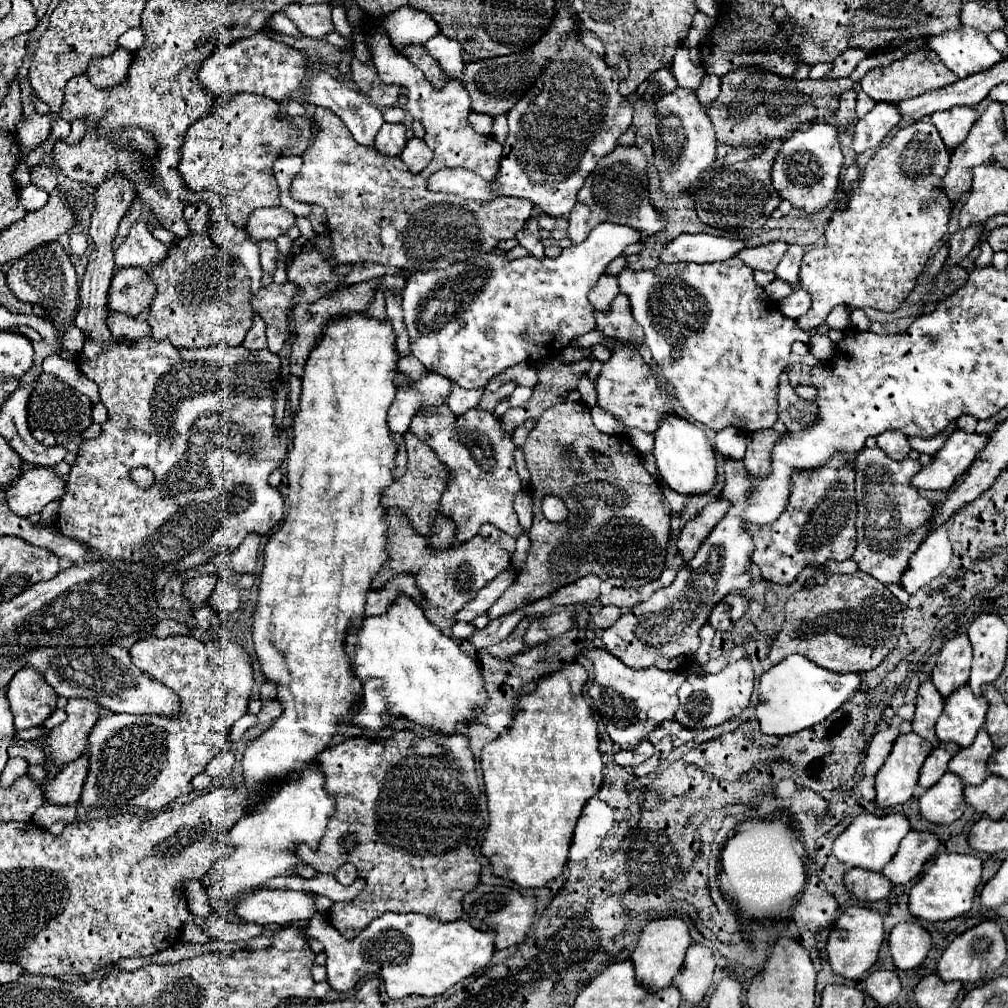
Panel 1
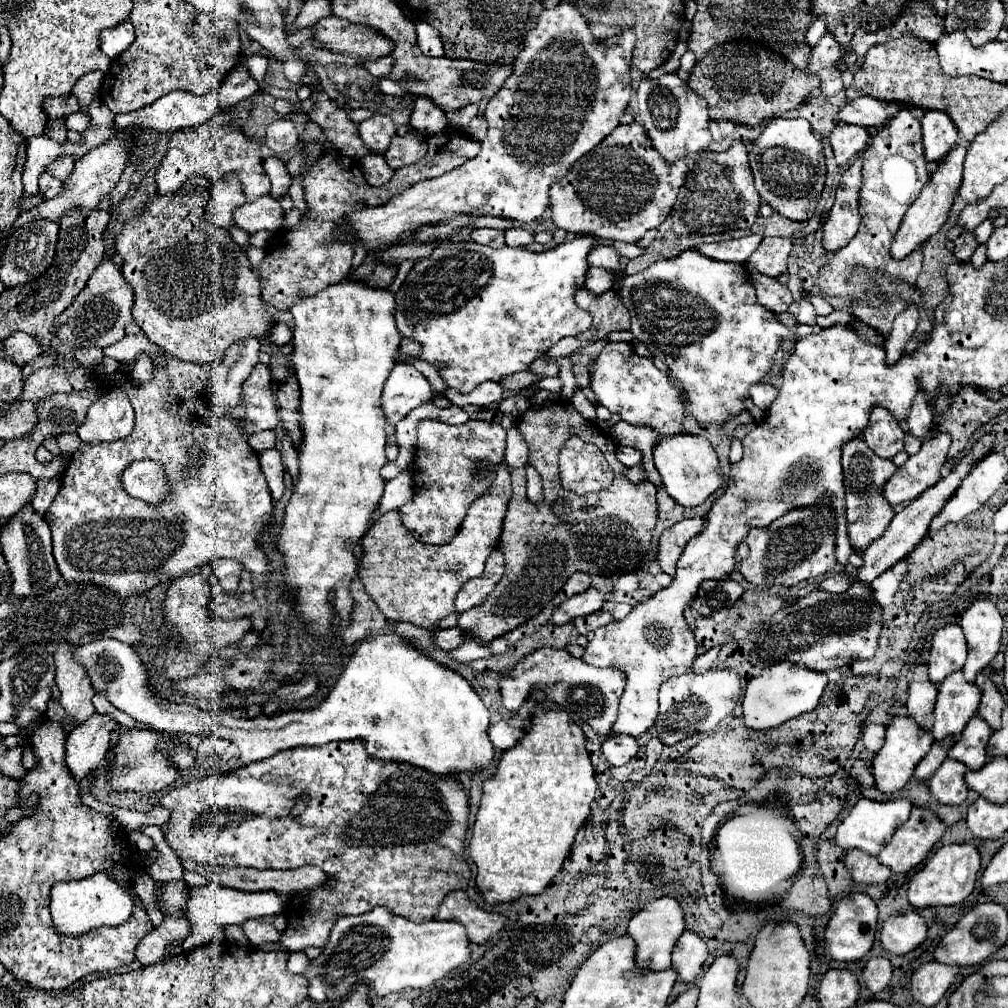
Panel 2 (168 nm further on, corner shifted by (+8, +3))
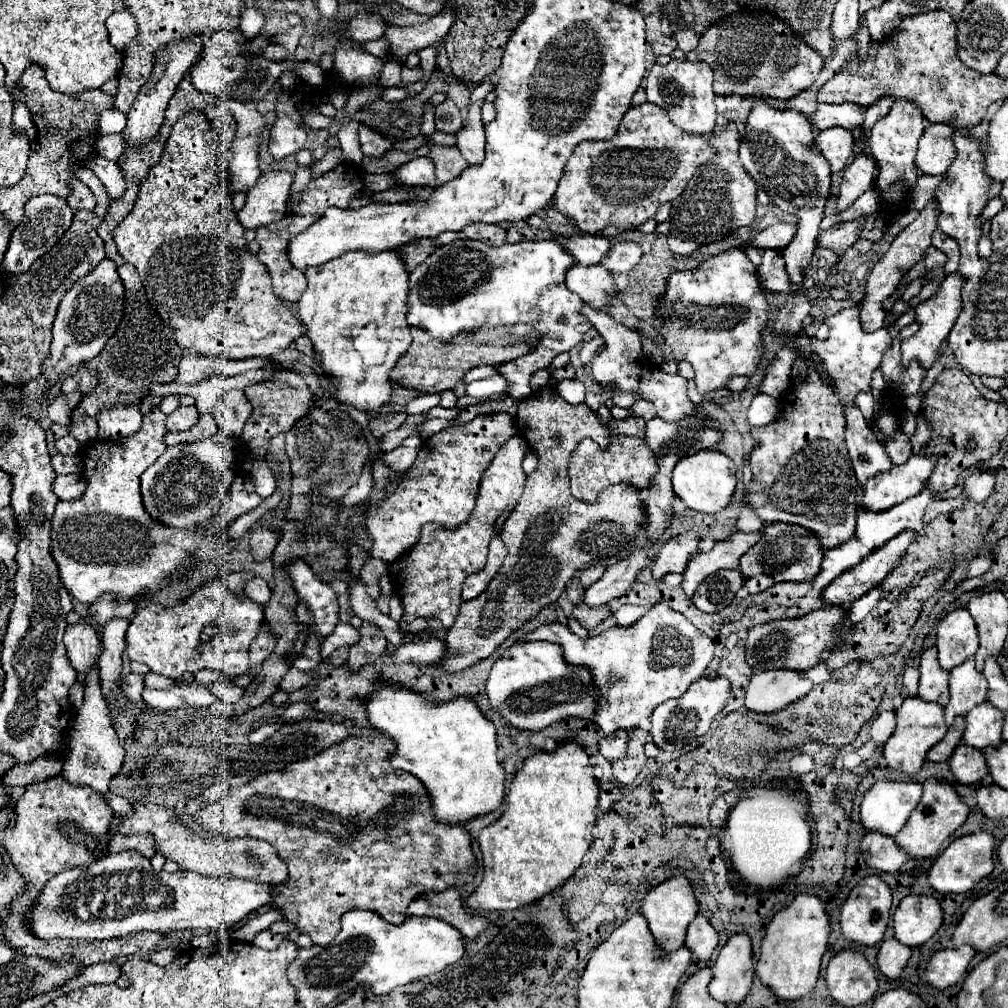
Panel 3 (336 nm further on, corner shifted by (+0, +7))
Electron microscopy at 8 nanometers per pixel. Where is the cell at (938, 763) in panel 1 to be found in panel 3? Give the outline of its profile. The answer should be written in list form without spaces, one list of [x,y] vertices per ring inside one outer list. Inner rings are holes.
[[[959,718],[955,720],[955,724],[947,730],[945,738],[941,742],[937,742],[929,754],[927,754],[927,760],[931,762],[947,762],[951,758],[951,754],[955,752],[955,748],[959,746],[961,738],[963,738],[963,730],[965,730],[965,720]]]

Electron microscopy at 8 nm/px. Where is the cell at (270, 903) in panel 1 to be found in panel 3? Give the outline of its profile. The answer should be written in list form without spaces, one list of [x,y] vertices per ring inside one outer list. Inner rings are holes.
[[[125,850],[119,854],[109,854],[99,858],[95,864],[87,868],[63,870],[53,876],[45,888],[43,896],[37,900],[31,910],[29,924],[31,932],[39,938],[83,938],[83,940],[103,940],[103,938],[119,938],[131,936],[141,930],[153,930],[161,934],[177,932],[177,930],[229,930],[239,924],[239,920],[247,918],[253,910],[261,906],[271,906],[273,888],[267,884],[257,884],[249,880],[229,880],[229,878],[209,878],[191,870],[177,870],[173,874],[155,872],[147,858],[137,850]]]

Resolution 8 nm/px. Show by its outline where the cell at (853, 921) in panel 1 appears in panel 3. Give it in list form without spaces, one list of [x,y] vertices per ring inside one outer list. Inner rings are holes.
[[[879,876],[863,878],[849,894],[841,908],[841,934],[847,942],[861,944],[861,946],[875,946],[883,940],[885,928],[889,924],[889,910],[891,910],[891,890]]]

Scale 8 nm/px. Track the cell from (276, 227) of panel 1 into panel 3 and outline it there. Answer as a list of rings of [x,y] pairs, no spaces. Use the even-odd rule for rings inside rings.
[[[291,172],[261,174],[259,184],[255,184],[251,192],[247,192],[245,206],[237,212],[239,222],[245,228],[261,228],[271,222],[283,220],[287,212],[287,196],[291,182]]]

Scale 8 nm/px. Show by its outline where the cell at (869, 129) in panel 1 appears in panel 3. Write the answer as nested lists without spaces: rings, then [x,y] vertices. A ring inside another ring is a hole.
[[[845,128],[821,130],[815,138],[815,144],[821,150],[821,154],[829,160],[831,172],[841,172],[855,156],[853,132]]]

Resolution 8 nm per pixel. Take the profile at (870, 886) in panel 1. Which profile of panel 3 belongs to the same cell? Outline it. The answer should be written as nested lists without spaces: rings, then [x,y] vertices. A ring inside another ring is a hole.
[[[867,832],[861,840],[861,854],[873,870],[879,874],[895,874],[905,862],[907,854],[899,850],[893,838],[879,836],[879,832]]]

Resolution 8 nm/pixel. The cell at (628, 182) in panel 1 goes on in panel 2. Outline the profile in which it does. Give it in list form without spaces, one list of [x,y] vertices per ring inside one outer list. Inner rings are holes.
[[[631,122],[627,126],[615,128],[599,146],[595,146],[583,160],[577,160],[571,166],[571,172],[559,182],[551,186],[551,220],[557,228],[567,232],[593,232],[599,238],[621,240],[621,242],[637,242],[651,228],[659,228],[659,224],[669,216],[669,210],[679,194],[679,188],[685,182],[687,164],[685,158],[677,160],[677,164],[667,164],[655,152],[647,132],[639,122]]]

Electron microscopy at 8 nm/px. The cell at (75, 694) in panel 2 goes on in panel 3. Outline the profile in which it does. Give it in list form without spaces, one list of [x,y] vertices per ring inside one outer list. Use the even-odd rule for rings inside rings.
[[[81,622],[69,626],[65,630],[63,642],[67,646],[71,666],[77,670],[77,674],[87,676],[99,664],[99,658],[103,654],[103,642],[91,624]]]

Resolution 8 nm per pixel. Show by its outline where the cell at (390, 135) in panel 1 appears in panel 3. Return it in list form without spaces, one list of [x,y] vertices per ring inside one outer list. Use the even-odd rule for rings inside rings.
[[[367,124],[359,126],[359,142],[361,142],[361,150],[367,156],[381,156],[391,148],[391,136],[383,134],[377,128],[371,128]]]

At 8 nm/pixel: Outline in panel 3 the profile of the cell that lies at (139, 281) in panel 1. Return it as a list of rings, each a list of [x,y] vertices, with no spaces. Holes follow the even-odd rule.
[[[105,258],[83,280],[77,280],[75,288],[71,288],[71,292],[67,292],[67,296],[63,296],[59,304],[53,322],[51,356],[47,358],[47,364],[43,364],[47,388],[53,386],[59,380],[59,376],[71,366],[95,358],[103,350],[107,340],[117,332],[123,312],[125,312],[125,286],[117,274],[117,266],[109,258]]]

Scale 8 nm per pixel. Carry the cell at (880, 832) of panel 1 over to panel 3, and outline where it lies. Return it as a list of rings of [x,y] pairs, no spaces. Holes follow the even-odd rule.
[[[877,782],[861,802],[861,826],[865,830],[895,836],[921,798],[921,784]]]

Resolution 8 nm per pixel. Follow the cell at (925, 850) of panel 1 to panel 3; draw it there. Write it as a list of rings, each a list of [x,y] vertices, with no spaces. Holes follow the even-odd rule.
[[[929,780],[923,784],[923,796],[915,806],[915,812],[911,812],[907,824],[897,832],[897,836],[893,836],[893,840],[911,858],[929,858],[939,854],[943,842],[967,820],[967,816],[969,816],[969,808],[961,802],[961,798],[955,794],[951,786],[937,780]]]

